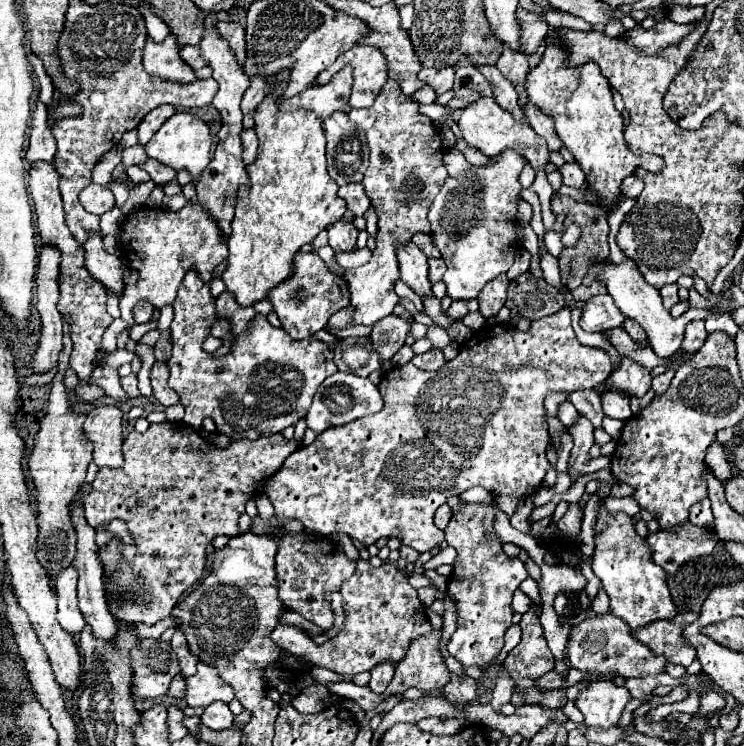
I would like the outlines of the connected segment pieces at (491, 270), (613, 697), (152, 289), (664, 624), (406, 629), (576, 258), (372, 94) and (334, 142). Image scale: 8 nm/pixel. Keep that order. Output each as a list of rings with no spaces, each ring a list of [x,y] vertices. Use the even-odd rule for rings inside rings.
[[[506,150],[506,154],[500,154],[494,160],[494,164],[472,166],[464,176],[450,176],[428,212],[433,243],[448,266],[442,280],[446,284],[446,292],[454,300],[476,298],[488,280],[512,266],[514,254],[518,252],[516,248],[520,248],[516,242],[516,204],[522,188],[518,174],[524,168],[524,158]],[[443,218],[450,220],[446,229],[442,225]],[[454,218],[478,218],[478,222],[472,228],[466,220],[456,226]]]
[[[596,680],[576,698],[576,706],[584,714],[584,722],[590,728],[608,730],[620,726],[620,718],[630,700],[632,696],[628,688],[614,686],[606,680]]]
[[[186,202],[186,206],[177,212],[148,208],[142,209],[140,213],[132,213],[123,223],[120,246],[128,264],[136,268],[140,274],[138,284],[126,286],[124,296],[120,298],[122,320],[130,324],[126,332],[130,332],[134,326],[134,316],[132,316],[134,304],[150,299],[151,304],[157,309],[172,304],[186,270],[196,268],[202,274],[200,278],[204,282],[210,282],[214,268],[228,258],[228,248],[224,242],[222,228],[200,202]]]
[[[678,613],[670,620],[656,620],[650,626],[640,628],[636,638],[652,648],[656,654],[664,654],[668,662],[690,666],[696,660],[696,650],[692,650],[682,640],[682,628],[694,622],[699,617],[698,613]]]
[[[356,560],[356,572],[348,578],[340,594],[344,598],[345,621],[342,631],[330,642],[316,646],[310,636],[302,634],[296,626],[276,626],[272,630],[272,640],[280,650],[290,652],[314,666],[334,670],[346,678],[368,672],[378,662],[390,660],[400,662],[410,646],[410,642],[426,634],[432,626],[426,612],[418,600],[416,588],[408,584],[408,574],[398,570],[394,564],[380,564],[378,568],[368,566],[366,560]]]
[[[556,192],[552,194],[552,212],[556,216],[566,216],[566,218],[572,218],[574,224],[578,224],[582,228],[582,236],[578,238],[576,246],[564,246],[560,256],[558,256],[558,262],[560,262],[560,274],[561,274],[561,291],[572,291],[574,288],[580,286],[584,274],[588,272],[588,268],[592,266],[592,262],[596,260],[604,260],[610,256],[610,246],[608,246],[608,212],[604,206],[594,206],[594,204],[588,204],[588,202],[576,202],[574,198],[570,196],[556,196]]]
[[[356,44],[352,50],[340,54],[332,66],[318,74],[318,84],[326,84],[334,72],[338,72],[344,64],[354,68],[354,88],[350,96],[352,108],[370,108],[376,96],[382,92],[388,82],[388,60],[376,46]]]
[[[334,112],[322,124],[328,146],[326,146],[326,160],[328,160],[328,174],[338,184],[362,182],[366,162],[362,150],[366,146],[364,132],[348,122],[346,112]]]

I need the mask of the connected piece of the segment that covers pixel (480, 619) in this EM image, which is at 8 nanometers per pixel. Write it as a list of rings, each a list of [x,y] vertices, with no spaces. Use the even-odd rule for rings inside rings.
[[[468,504],[460,508],[446,526],[446,542],[458,550],[448,594],[458,604],[458,628],[448,642],[448,652],[458,662],[478,662],[464,666],[488,668],[504,646],[504,632],[512,624],[514,610],[510,608],[512,594],[528,576],[518,558],[508,558],[500,548],[500,540],[492,528],[494,508]],[[488,532],[488,536],[486,536]]]

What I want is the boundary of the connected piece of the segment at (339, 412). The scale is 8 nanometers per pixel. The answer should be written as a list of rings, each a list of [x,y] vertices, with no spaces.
[[[336,372],[332,376],[328,376],[320,384],[320,390],[314,394],[314,402],[306,414],[306,422],[308,422],[308,428],[312,428],[316,434],[320,434],[322,430],[326,430],[330,426],[340,426],[340,424],[352,422],[356,418],[376,414],[380,410],[382,410],[382,394],[380,394],[378,386],[374,386],[368,378],[356,376],[352,372]]]

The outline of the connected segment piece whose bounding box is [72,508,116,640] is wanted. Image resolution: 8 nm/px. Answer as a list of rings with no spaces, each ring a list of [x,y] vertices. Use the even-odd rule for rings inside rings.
[[[76,508],[72,512],[72,520],[74,520],[74,526],[76,526],[76,532],[78,532],[78,554],[74,558],[78,570],[80,570],[80,580],[78,580],[78,606],[84,614],[84,618],[88,620],[88,624],[92,626],[92,632],[96,634],[96,638],[112,638],[112,634],[116,634],[116,626],[114,626],[114,618],[108,610],[108,602],[106,602],[106,596],[104,596],[104,584],[102,584],[102,570],[100,570],[100,560],[96,558],[96,542],[94,542],[94,536],[96,536],[96,530],[86,522],[84,518],[84,510],[82,508]]]

